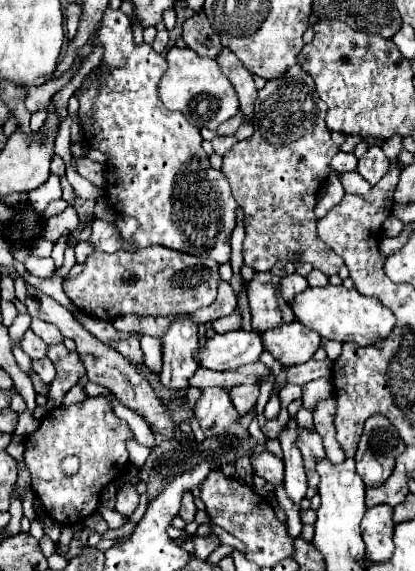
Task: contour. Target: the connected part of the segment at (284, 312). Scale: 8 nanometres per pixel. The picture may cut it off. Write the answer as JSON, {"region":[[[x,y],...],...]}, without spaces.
{"region":[[[255,273],[247,283],[247,297],[251,309],[251,327],[255,331],[267,331],[281,327],[281,323],[291,323],[295,319],[291,307],[277,295],[279,277],[267,273]]]}

